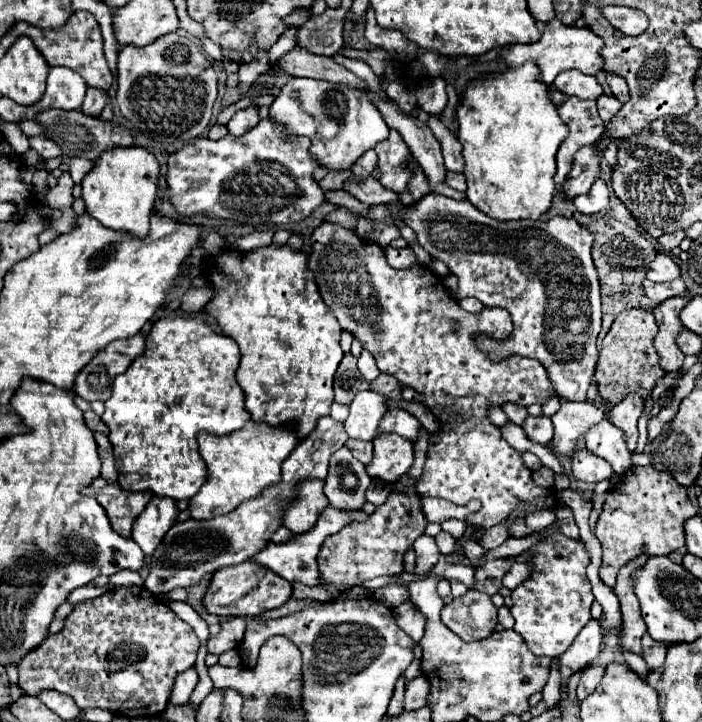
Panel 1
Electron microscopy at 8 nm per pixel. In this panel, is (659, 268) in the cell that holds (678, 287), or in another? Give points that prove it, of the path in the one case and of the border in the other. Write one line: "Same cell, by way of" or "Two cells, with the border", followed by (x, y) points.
Two cells, with the border (646, 278), (649, 281), (652, 281), (653, 283), (666, 283), (667, 281), (672, 281), (680, 278)

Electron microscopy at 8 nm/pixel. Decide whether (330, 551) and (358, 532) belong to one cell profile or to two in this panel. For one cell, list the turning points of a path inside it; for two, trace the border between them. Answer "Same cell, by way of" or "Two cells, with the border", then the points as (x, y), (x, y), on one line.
Same cell, by way of (345, 541)

